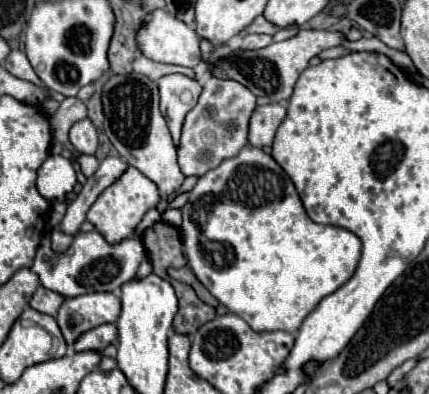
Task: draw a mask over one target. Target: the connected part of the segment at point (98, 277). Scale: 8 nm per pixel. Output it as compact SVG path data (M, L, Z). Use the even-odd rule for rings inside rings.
M97 230L79 232L65 254L55 254L45 238L37 250L31 270L39 276L41 284L63 296L81 296L87 292L113 292L125 282L133 280L141 260L145 258L145 248L139 238L127 238L117 244L109 244Z

